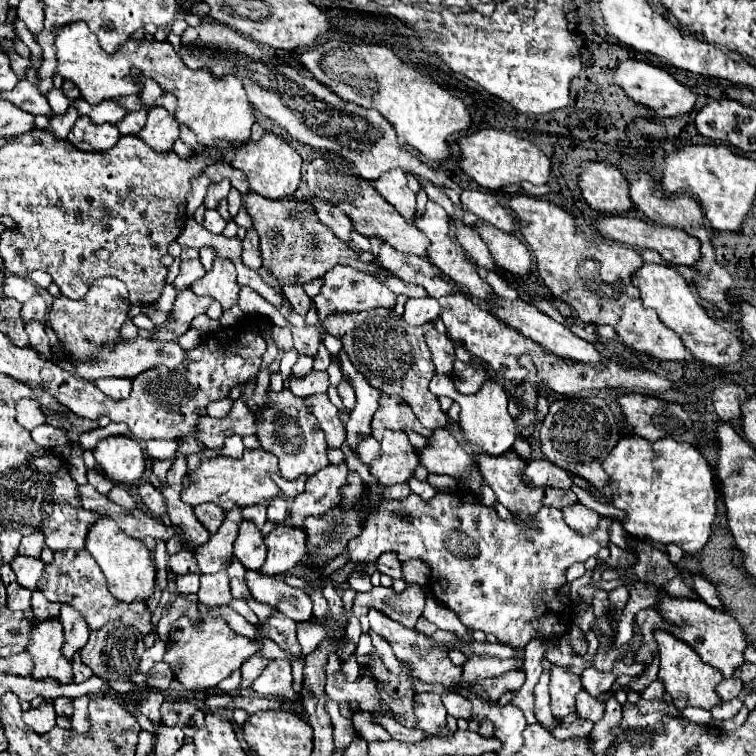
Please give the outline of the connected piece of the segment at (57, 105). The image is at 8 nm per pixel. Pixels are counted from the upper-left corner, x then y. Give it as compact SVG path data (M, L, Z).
M52 88L52 90L46 94L46 98L48 98L50 106L52 106L52 112L56 112L56 114L64 114L64 112L68 110L68 106L70 106L70 100L68 100L68 98L64 96L64 92L58 90L58 88Z

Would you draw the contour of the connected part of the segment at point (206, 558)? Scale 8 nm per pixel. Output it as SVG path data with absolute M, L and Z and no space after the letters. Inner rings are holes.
M232 508L226 512L226 520L216 532L216 536L210 536L210 540L194 550L200 574L214 574L218 570L224 570L224 564L228 564L228 556L232 556L234 540L238 536L238 524L242 522L240 508Z

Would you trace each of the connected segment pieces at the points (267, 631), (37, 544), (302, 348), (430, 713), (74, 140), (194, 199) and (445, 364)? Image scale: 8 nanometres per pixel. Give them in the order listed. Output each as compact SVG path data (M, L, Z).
M276 612L264 624L258 624L258 636L274 640L280 650L288 652L292 658L302 658L302 648L296 638L296 622L282 612Z
M34 532L34 534L28 534L28 536L22 538L22 542L18 546L18 554L38 558L42 546L44 546L44 534L42 532Z
M292 326L292 334L294 334L294 348L300 354L314 358L318 352L318 344L320 344L322 334L314 326L306 326L306 328L294 328Z
M434 692L416 694L414 708L418 718L418 728L422 728L426 734L436 736L440 732L440 726L446 724L446 708L438 694Z
M80 116L68 134L68 142L82 152L102 152L112 148L120 138L120 132L112 124L92 124L86 116Z
M204 172L198 178L190 180L190 194L188 194L188 206L186 206L186 212L190 218L194 216L194 210L202 204L208 186L210 186L210 178Z
M430 330L426 334L426 344L428 344L430 352L432 352L432 362L436 366L436 372L452 374L454 360L456 360L454 342L446 334L440 334L436 330Z

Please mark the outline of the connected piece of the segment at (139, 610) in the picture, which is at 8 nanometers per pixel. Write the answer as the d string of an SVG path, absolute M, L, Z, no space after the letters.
M86 550L54 552L54 560L50 564L46 564L36 590L42 592L46 596L46 600L50 600L50 602L68 604L74 610L78 610L84 616L90 630L96 630L112 620L124 620L124 624L138 628L142 634L148 634L148 608L146 608L146 604L142 604L142 602L124 604L124 602L116 600L106 588L106 578L104 578L100 566Z

